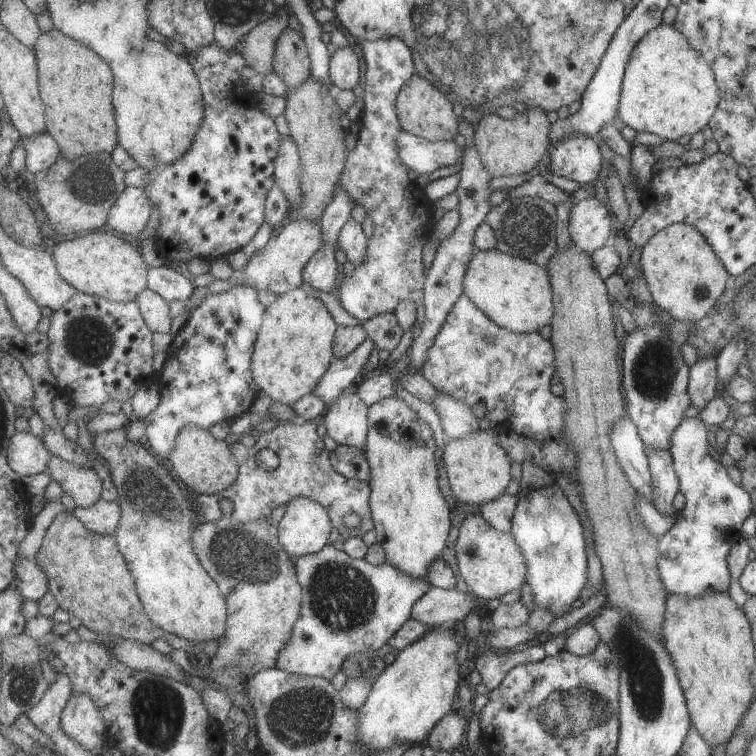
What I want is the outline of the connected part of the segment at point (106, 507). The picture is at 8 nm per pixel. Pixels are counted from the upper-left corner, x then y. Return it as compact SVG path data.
M101 499L94 505L75 508L73 514L84 521L90 531L100 535L115 535L121 522L122 508L117 500Z

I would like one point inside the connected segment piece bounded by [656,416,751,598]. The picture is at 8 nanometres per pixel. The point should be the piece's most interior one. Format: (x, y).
(691, 561)

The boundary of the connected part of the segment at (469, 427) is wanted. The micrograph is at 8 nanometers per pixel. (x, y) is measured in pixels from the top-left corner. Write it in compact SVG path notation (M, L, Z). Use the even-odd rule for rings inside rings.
M436 390L430 406L440 420L446 440L472 435L478 429L478 419L471 413L470 405L453 398L449 393Z

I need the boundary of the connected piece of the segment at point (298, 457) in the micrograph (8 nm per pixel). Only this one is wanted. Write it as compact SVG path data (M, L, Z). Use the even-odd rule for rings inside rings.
M317 420L308 421L305 425L300 422L276 423L275 430L272 432L264 433L261 430L261 436L252 447L243 446L236 437L231 439L233 454L240 464L239 478L236 483L217 494L197 495L202 521L217 522L223 516L221 500L227 500L227 498L232 502L232 517L236 521L250 523L254 520L271 519L277 507L288 505L297 497L306 496L317 499L329 509L333 524L344 540L373 533L376 526L370 503L372 495L370 483L347 478L333 468L330 452L325 448L323 437L317 434L317 425ZM263 448L270 448L277 454L279 465L276 469L263 470L257 464L257 454ZM351 512L361 517L360 526L347 528L345 516Z

